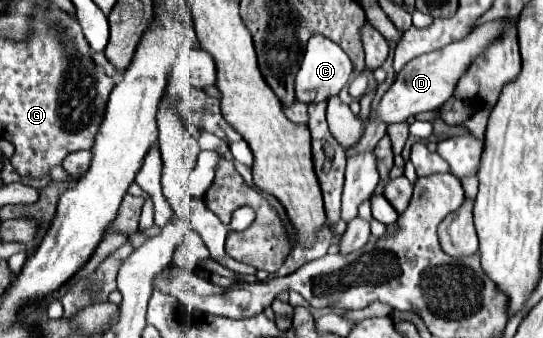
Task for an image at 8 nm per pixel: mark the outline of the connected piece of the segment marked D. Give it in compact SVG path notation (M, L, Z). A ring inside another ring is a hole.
M493 20L493 22L481 24L475 28L473 36L469 36L461 42L453 42L437 52L429 52L425 56L411 60L397 74L393 86L383 94L381 102L377 104L375 120L383 122L383 124L393 124L393 122L405 122L419 112L437 110L445 100L449 100L453 96L455 84L461 78L461 72L465 72L465 68L473 60L473 56L477 56L477 52L481 52L481 48L485 48L485 44L489 44L489 40L493 40L501 32L501 24L503 24L503 20Z

